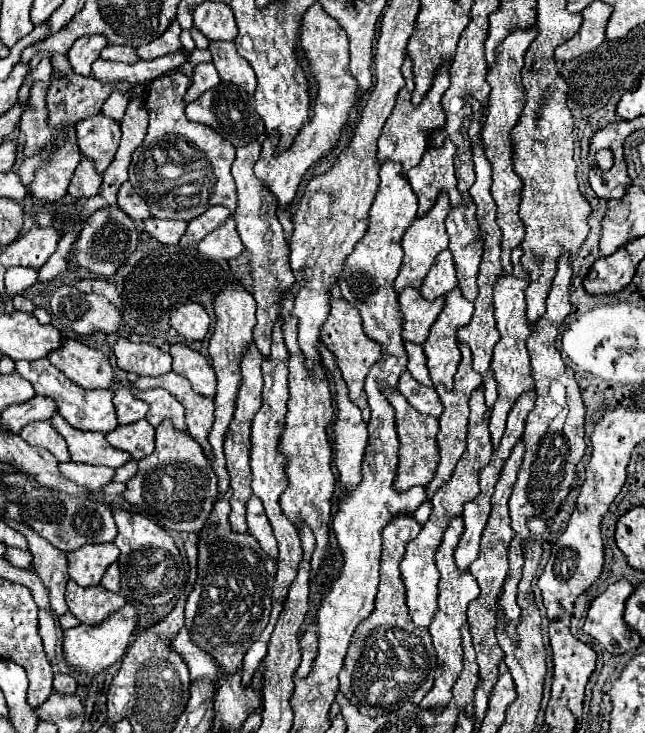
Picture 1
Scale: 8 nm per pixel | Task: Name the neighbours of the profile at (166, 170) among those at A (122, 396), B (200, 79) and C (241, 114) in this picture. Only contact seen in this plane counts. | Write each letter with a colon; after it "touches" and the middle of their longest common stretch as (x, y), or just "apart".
A: apart
B: touches (186, 90)
C: touches (207, 126)

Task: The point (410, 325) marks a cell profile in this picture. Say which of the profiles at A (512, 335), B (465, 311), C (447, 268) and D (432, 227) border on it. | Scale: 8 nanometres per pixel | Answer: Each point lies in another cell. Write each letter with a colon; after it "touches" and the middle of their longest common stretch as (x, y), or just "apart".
A: apart
B: touches (434, 320)
C: touches (429, 299)
D: touches (408, 287)

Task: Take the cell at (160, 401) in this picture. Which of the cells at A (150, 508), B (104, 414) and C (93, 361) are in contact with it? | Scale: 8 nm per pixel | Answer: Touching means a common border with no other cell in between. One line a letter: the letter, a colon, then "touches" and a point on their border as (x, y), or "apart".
A: touches (172, 425)
B: apart
C: apart

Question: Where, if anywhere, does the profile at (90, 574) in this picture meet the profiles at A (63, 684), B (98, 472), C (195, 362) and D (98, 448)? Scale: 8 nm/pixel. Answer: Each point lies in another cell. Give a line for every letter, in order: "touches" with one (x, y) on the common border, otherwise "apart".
A: apart
B: apart
C: apart
D: apart

